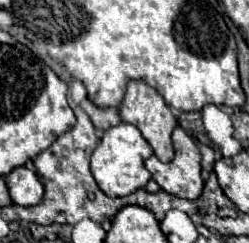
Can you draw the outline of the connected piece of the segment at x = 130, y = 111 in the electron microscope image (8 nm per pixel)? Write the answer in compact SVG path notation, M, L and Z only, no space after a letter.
M142 80L128 82L124 102L120 104L120 116L122 116L124 122L134 124L142 132L142 136L148 140L148 144L152 146L158 160L170 162L174 158L174 146L172 146L172 140L170 140L170 134L178 126L178 122L176 122L176 116L172 114L172 108L164 102L164 98L152 86L148 86Z

